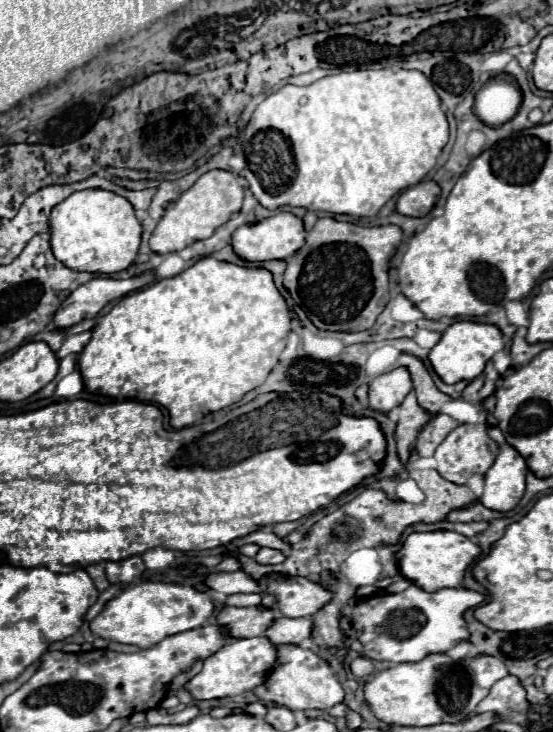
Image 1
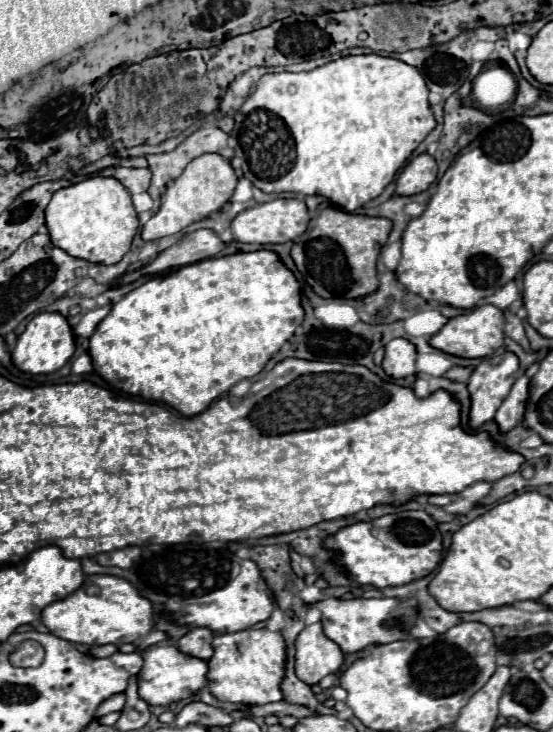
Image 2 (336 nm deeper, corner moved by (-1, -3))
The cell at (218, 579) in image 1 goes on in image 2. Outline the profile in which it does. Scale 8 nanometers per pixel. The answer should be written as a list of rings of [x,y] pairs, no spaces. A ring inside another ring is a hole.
[[[245,629],[225,635],[215,635],[213,657],[209,659],[209,691],[219,701],[243,705],[267,705],[285,699],[281,681],[285,677],[287,647],[281,633],[267,629]]]

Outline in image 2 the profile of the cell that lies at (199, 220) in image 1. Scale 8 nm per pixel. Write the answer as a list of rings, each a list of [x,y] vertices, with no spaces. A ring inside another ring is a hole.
[[[207,153],[201,155],[197,159],[193,159],[185,171],[181,173],[179,179],[171,181],[167,185],[167,191],[163,195],[163,203],[157,215],[153,215],[141,229],[141,237],[143,241],[157,241],[161,237],[167,235],[175,235],[179,231],[183,231],[187,225],[201,221],[205,217],[209,217],[211,213],[219,211],[233,195],[235,187],[237,187],[237,175],[231,167],[231,163],[227,159],[223,159],[217,153]]]

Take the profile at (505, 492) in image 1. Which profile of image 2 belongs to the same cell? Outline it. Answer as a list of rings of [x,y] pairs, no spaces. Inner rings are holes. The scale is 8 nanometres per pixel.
[[[519,377],[515,381],[515,385],[511,387],[509,395],[505,397],[503,405],[499,407],[497,411],[497,427],[499,427],[499,433],[507,433],[511,431],[513,427],[517,427],[523,419],[523,413],[525,413],[525,401],[527,401],[527,395],[529,395],[529,377]]]

